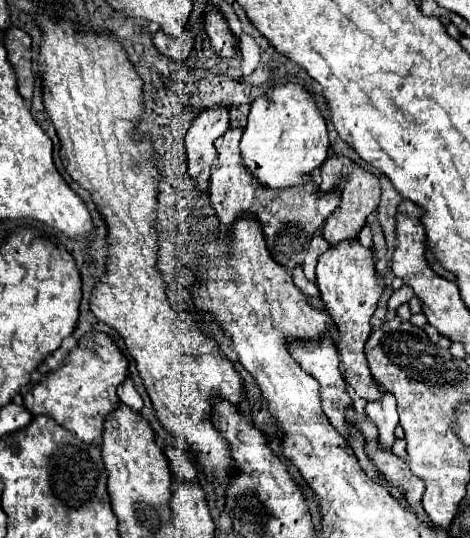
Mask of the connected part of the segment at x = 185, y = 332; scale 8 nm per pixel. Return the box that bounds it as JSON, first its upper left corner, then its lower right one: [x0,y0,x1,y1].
[39,17,245,487]

